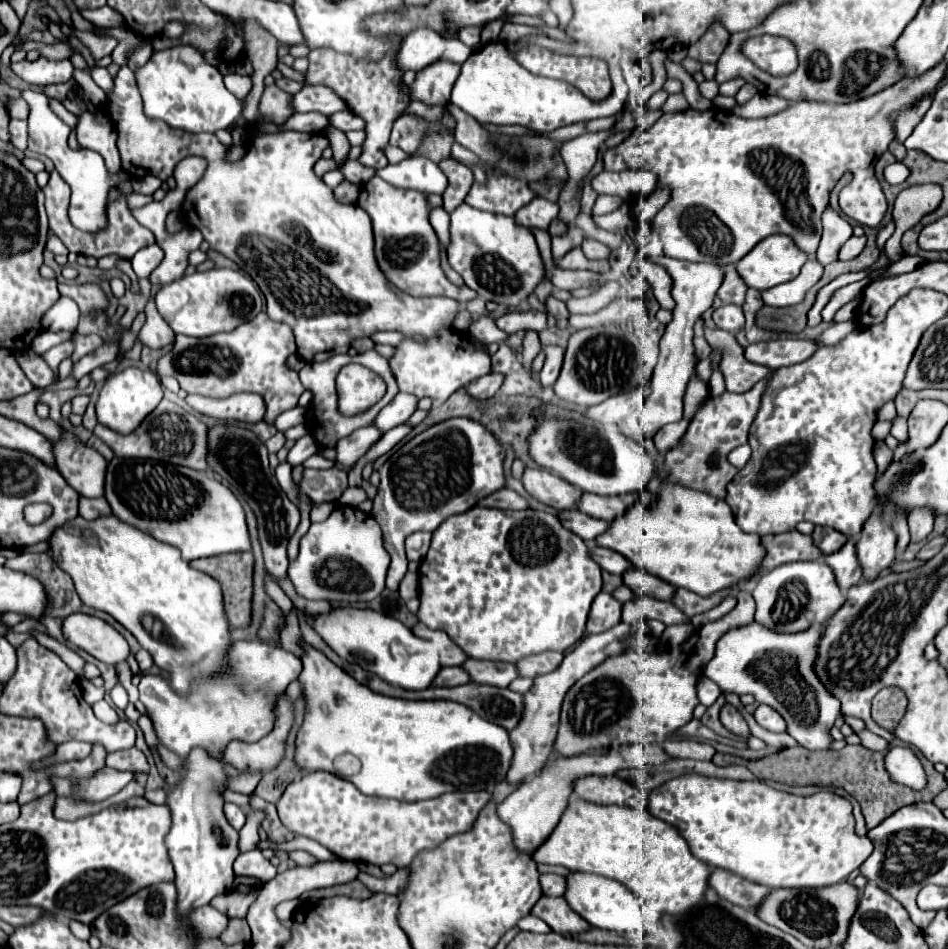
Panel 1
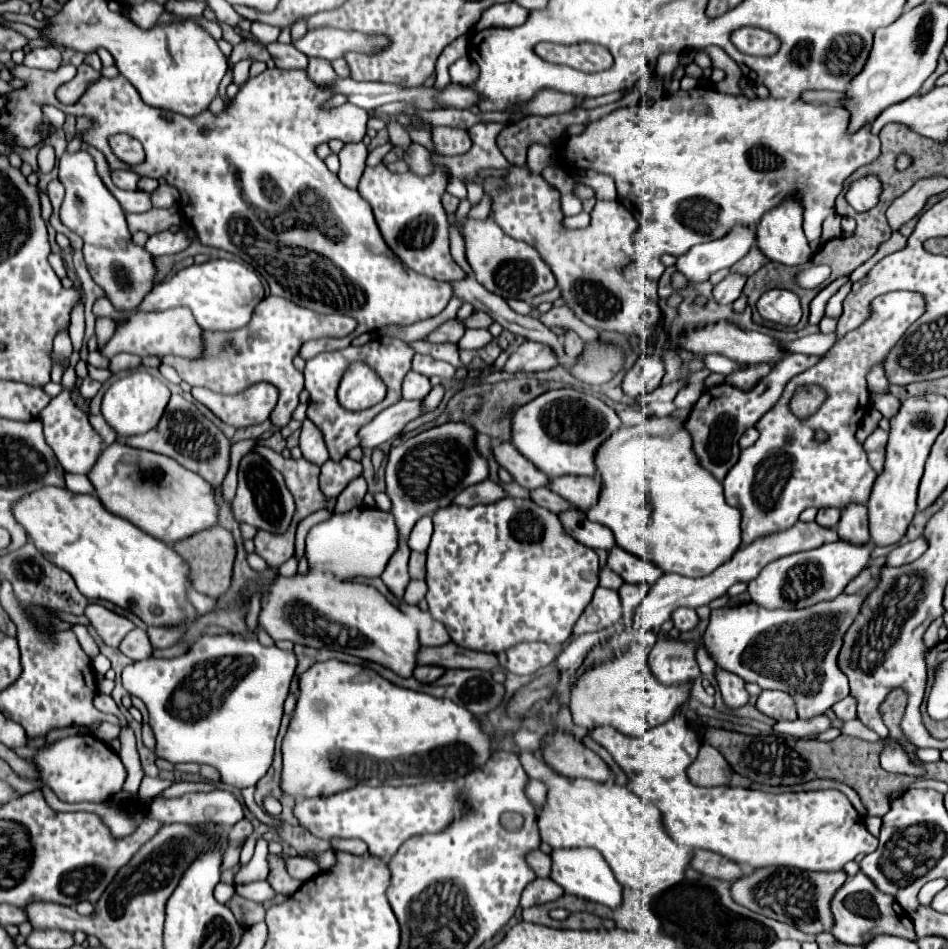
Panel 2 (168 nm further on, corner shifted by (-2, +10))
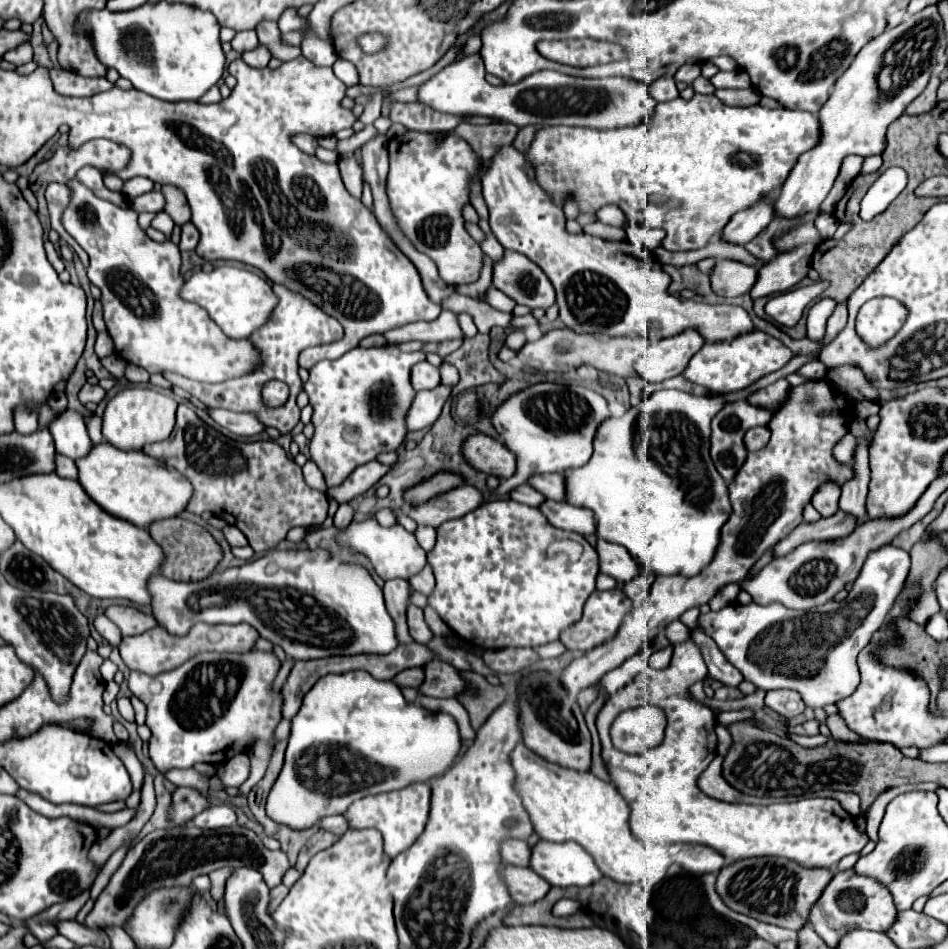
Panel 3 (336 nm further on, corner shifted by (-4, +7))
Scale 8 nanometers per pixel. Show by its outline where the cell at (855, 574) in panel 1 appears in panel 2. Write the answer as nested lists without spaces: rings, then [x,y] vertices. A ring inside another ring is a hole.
[[[848,503],[842,509],[840,525],[836,525],[836,531],[838,531],[840,539],[844,539],[844,541],[868,543],[870,533],[868,533],[868,509],[866,509],[866,505]]]

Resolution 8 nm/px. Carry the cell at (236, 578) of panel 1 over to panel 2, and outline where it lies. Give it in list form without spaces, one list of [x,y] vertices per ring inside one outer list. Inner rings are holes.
[[[210,527],[204,531],[198,531],[182,541],[176,541],[172,545],[172,549],[176,553],[180,553],[180,557],[188,563],[190,567],[190,583],[196,591],[216,597],[220,599],[226,589],[230,587],[230,575],[232,575],[232,563],[234,563],[234,555],[236,555],[236,545],[234,539],[230,535],[230,531],[226,531],[224,527]]]

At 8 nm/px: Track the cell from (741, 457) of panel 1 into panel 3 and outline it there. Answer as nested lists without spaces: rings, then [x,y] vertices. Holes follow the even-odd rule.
[[[766,426],[764,428],[750,428],[744,436],[744,444],[750,452],[764,448],[768,444],[768,440],[770,440],[770,430]]]

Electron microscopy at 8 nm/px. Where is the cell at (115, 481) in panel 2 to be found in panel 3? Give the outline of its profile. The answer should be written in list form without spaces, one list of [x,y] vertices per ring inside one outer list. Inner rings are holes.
[[[104,442],[94,446],[90,456],[78,460],[76,466],[80,472],[78,482],[100,508],[140,528],[150,528],[150,524],[158,520],[180,516],[194,494],[186,476],[182,476],[176,468],[154,460],[142,450],[118,450],[116,446]]]

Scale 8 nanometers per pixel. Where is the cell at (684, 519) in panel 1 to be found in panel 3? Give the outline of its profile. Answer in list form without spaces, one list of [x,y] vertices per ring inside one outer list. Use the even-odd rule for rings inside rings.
[[[817,353],[811,355],[794,356],[784,368],[760,378],[754,386],[726,394],[726,396],[692,396],[680,390],[660,390],[650,394],[640,406],[630,408],[622,418],[608,418],[596,432],[594,438],[594,454],[584,468],[568,470],[566,476],[566,490],[568,502],[574,506],[590,508],[598,522],[598,536],[624,546],[644,568],[652,570],[654,574],[682,574],[682,576],[696,576],[710,564],[714,558],[718,544],[720,544],[720,530],[730,518],[730,500],[728,488],[722,476],[716,472],[708,448],[710,448],[710,420],[714,414],[728,402],[728,400],[742,400],[750,392],[772,384],[778,378],[785,378],[797,371],[802,364],[814,359]],[[646,418],[644,426],[644,440],[638,440],[638,422]]]

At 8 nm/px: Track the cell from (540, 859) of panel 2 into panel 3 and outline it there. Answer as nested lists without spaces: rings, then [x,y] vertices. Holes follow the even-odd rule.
[[[504,840],[500,854],[512,866],[528,866],[530,868],[530,852],[532,848],[522,840]]]

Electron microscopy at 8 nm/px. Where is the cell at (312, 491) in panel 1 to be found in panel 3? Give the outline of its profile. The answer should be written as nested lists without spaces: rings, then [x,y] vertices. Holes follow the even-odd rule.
[[[366,462],[362,466],[358,466],[344,482],[342,486],[334,486],[328,488],[328,496],[334,498],[338,504],[342,502],[350,502],[354,500],[358,494],[364,494],[370,486],[374,486],[384,474],[388,472],[388,466],[380,464],[380,462]]]

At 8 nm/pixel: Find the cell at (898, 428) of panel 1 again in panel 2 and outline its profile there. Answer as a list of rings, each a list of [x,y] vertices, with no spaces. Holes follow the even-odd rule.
[[[872,393],[872,395],[870,395],[870,403],[872,403],[872,407],[878,409],[878,411],[882,413],[882,417],[886,417],[886,419],[890,419],[892,413],[896,413],[896,409],[900,407],[900,401],[898,401],[894,395],[890,395],[890,393]]]

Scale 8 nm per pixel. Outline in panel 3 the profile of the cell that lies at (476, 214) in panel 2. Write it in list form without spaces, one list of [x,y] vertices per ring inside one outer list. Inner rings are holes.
[[[486,234],[486,238],[480,242],[480,248],[482,248],[482,252],[488,254],[494,262],[498,262],[498,260],[502,258],[502,254],[504,254],[502,244],[500,244],[492,234]]]

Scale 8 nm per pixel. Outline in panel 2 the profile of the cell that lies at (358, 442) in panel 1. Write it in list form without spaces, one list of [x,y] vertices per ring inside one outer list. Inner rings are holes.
[[[402,399],[396,405],[384,409],[376,419],[372,419],[362,431],[362,449],[374,449],[384,441],[390,441],[402,433],[402,429],[422,415],[422,401],[408,401]]]

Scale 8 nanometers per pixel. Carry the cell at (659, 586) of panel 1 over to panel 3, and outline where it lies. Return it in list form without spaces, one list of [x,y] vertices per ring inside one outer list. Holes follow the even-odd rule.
[[[598,538],[596,552],[600,556],[600,572],[616,578],[620,584],[634,580],[642,570],[640,564],[630,556],[630,552],[620,544],[612,544]]]

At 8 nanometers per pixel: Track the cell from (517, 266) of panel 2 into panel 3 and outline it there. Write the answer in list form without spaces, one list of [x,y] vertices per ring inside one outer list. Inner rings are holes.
[[[504,250],[502,260],[494,262],[492,286],[510,296],[516,304],[530,308],[550,308],[554,304],[554,286],[540,266],[524,254]]]

